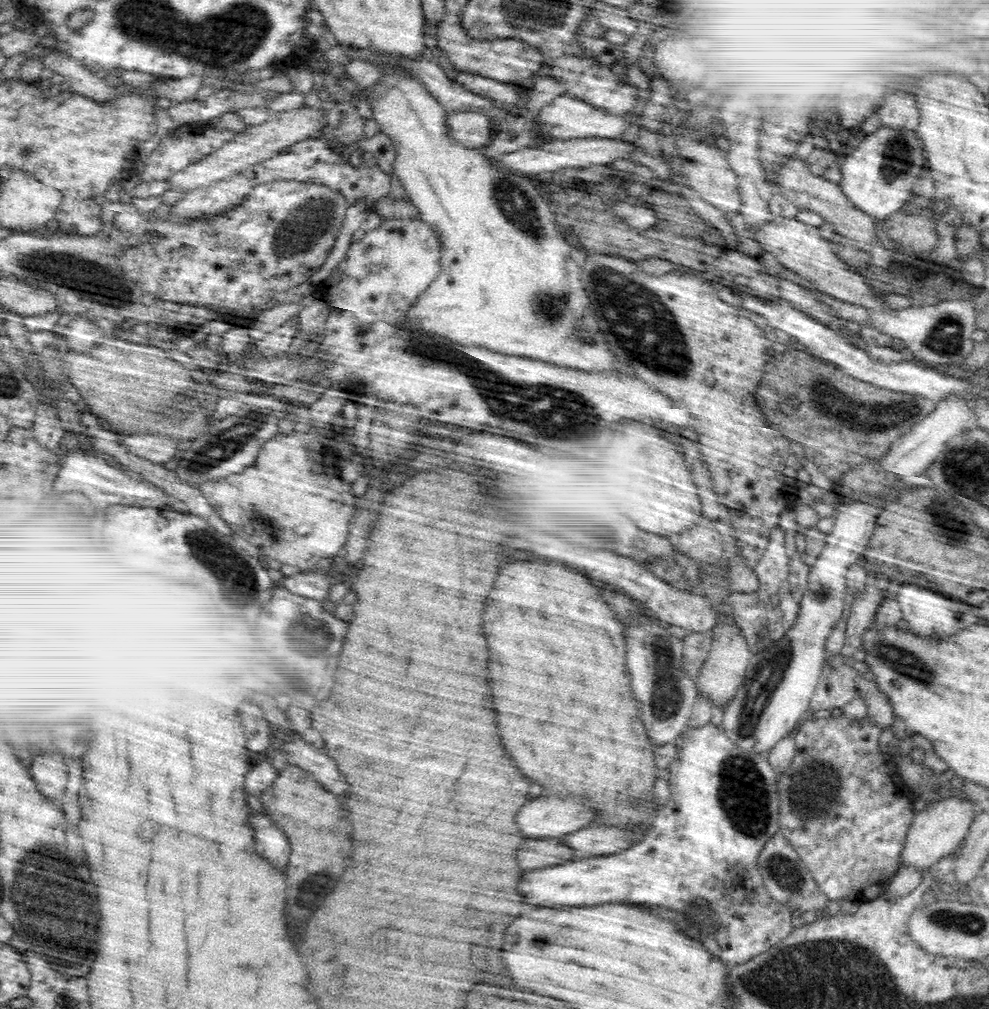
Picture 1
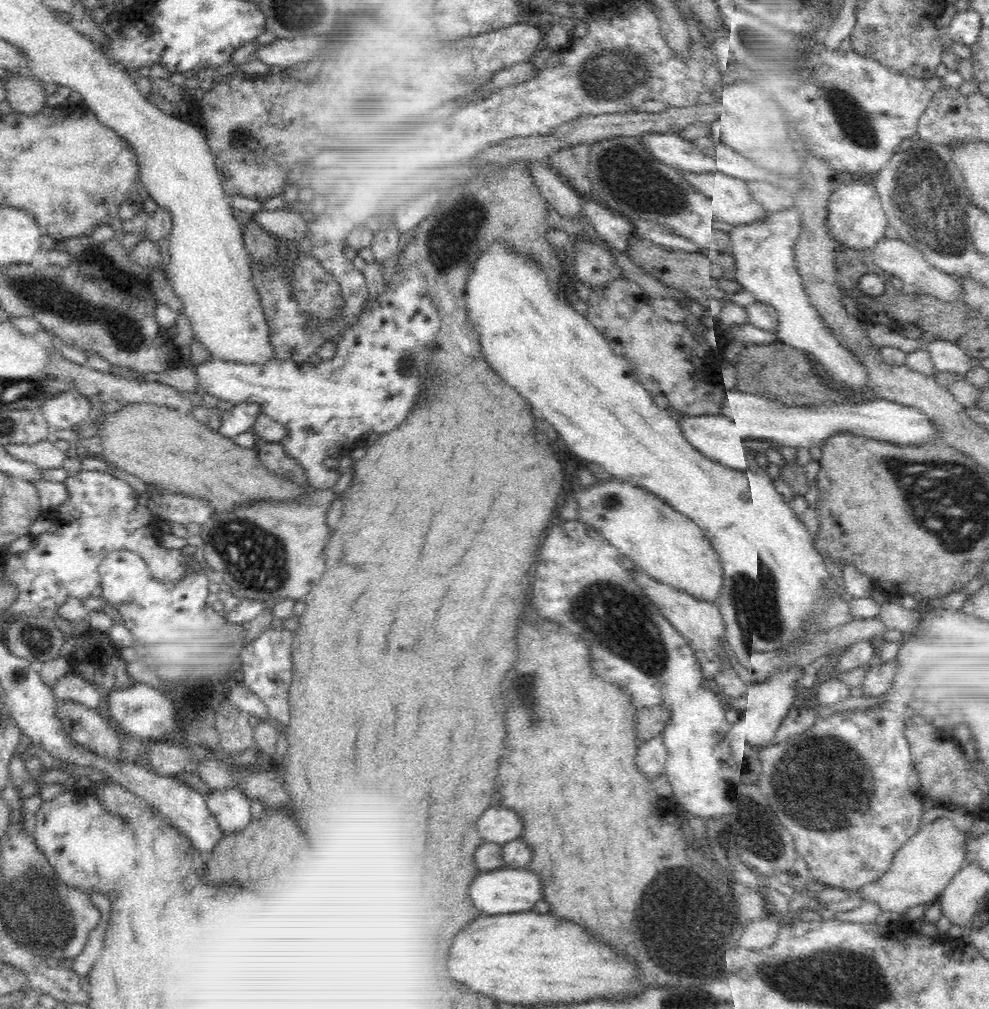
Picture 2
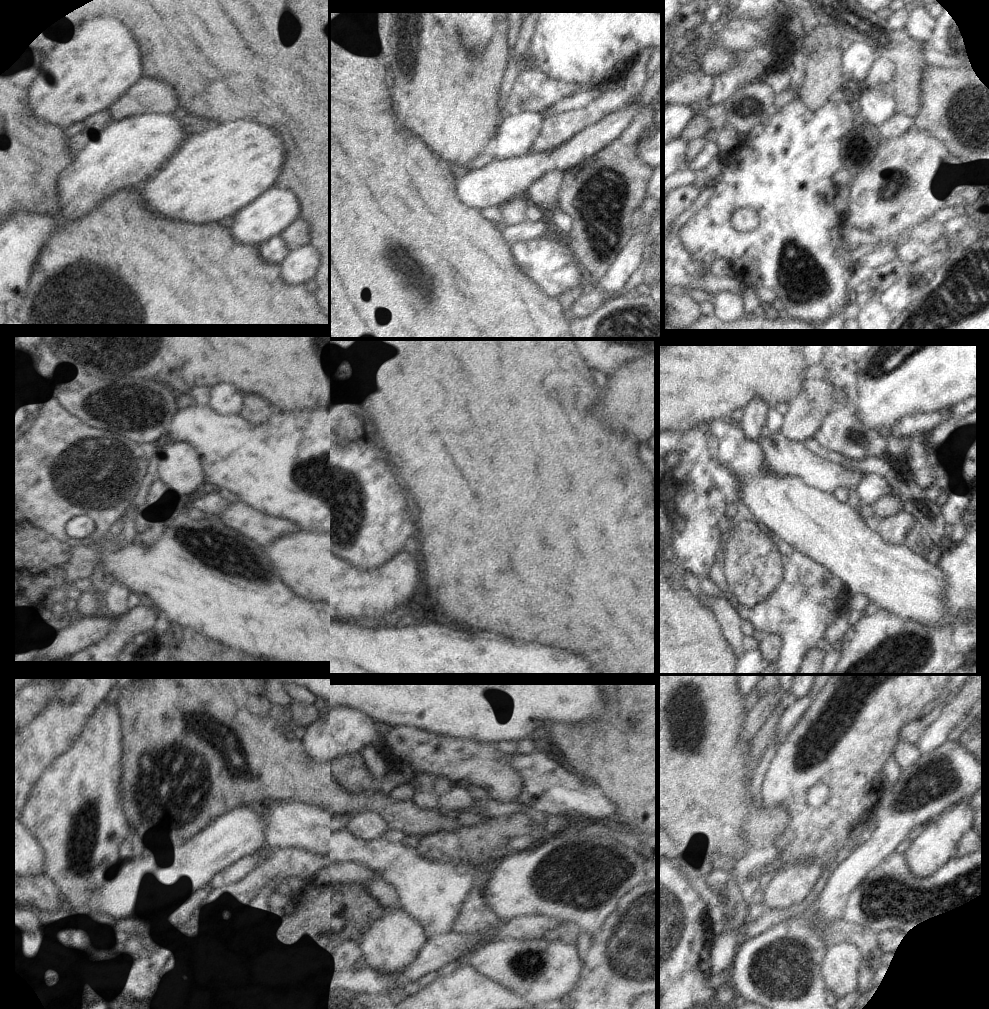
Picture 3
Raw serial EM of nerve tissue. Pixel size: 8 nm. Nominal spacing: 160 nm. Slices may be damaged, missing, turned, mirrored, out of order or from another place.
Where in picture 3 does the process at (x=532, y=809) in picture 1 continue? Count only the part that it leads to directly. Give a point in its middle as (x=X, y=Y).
(x=299, y=267)

